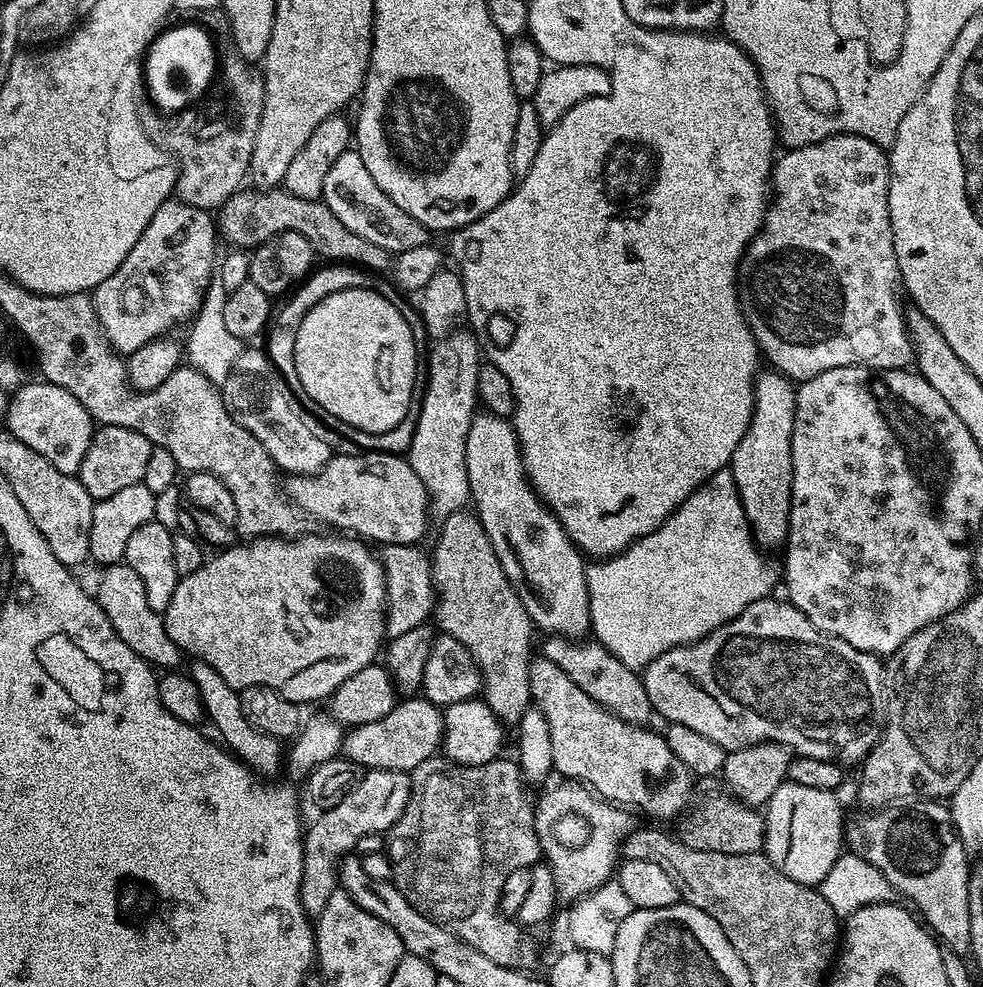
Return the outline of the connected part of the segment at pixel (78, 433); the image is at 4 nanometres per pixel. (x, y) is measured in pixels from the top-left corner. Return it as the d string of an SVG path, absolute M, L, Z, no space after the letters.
M36 378L33 384L25 382L9 395L8 409L3 423L6 425L7 432L14 438L18 438L18 442L26 442L30 450L38 450L38 454L42 454L46 462L50 462L67 476L76 476L79 473L82 458L86 456L94 431L94 421L92 415L86 410L86 406L82 406L82 402L74 398L74 394L62 390L62 386L54 386L43 378Z

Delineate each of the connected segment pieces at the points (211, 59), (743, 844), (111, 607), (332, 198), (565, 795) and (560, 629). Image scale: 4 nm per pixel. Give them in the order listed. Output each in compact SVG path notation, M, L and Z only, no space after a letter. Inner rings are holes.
M194 23L167 27L152 40L144 55L142 82L145 93L148 92L151 102L158 109L172 112L171 114L181 113L207 90L215 72L216 75L218 72L218 56L216 60L216 48L212 38L211 33ZM176 74L180 76L183 84L176 80Z
M697 779L690 807L679 817L678 839L694 850L722 854L754 854L764 847L764 817L751 804L743 804L727 791L708 788L709 781Z
M123 562L107 565L103 569L100 581L94 587L94 595L101 610L110 620L110 626L147 664L156 670L176 670L181 667L182 653L175 642L166 634L164 617L161 613L150 610L150 602L146 602L146 586L142 586L142 578L134 574L129 564Z
M355 150L343 152L330 166L330 170L326 170L322 199L326 206L330 206L330 214L334 214L334 218L338 218L346 230L354 230L358 238L366 238L366 242L374 242L374 246L382 246L382 250L390 254L414 250L414 246L429 243L430 230L422 226L418 218L410 218L406 210L390 202L374 178L370 178L366 162L362 162L360 153Z
M560 782L540 804L535 805L536 833L540 851L554 874L556 895L575 902L613 879L618 868L620 846L634 827L633 813L597 796L591 788L575 782Z
M477 411L472 418L470 434L466 434L466 474L468 475L468 495L474 505L476 516L502 562L502 570L514 586L526 614L530 614L533 625L544 634L584 638L592 627L590 618L590 598L588 597L588 569L585 557L576 543L569 538L552 509L541 502L528 475L524 472L524 463L520 458L520 443L516 431L512 429L511 419L496 416L493 412Z

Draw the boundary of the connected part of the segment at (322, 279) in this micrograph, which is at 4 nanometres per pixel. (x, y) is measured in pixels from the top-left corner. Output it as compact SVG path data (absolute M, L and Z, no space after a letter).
M328 262L323 266L325 268L317 267L315 270L309 272L308 275L296 285L291 295L283 301L285 304L282 305L281 308L279 305L278 311L271 317L270 323L266 329L266 337L268 336L266 355L272 359L272 365L282 374L286 386L290 386L290 390L295 394L294 399L297 405L299 405L309 417L320 421L321 424L326 425L326 427L335 429L338 434L344 435L352 442L356 442L363 451L394 452L397 454L407 453L410 442L412 441L412 435L416 429L416 423L418 422L418 414L420 413L419 403L409 403L407 418L401 421L392 432L358 432L354 426L350 426L350 422L337 420L334 414L322 410L322 406L318 406L318 402L314 402L314 398L310 398L310 394L300 391L298 370L294 370L294 338L298 338L298 326L302 326L302 318L306 318L306 314L310 314L310 310L314 306L318 306L318 302L322 302L322 298L330 298L330 294L338 294L338 290L369 288L378 294L386 296L390 302L394 302L394 306L398 309L398 314L402 314L402 319L406 322L406 326L410 326L410 334L414 334L414 342L417 346L423 345L424 340L426 340L424 322L420 319L419 311L417 311L413 305L411 308L411 306L403 300L405 297L401 295L399 291L396 291L397 293L392 292L393 285L391 283L388 285L386 281L380 280L384 278L381 278L379 275L373 274L371 271L365 270L359 266L353 266L343 262Z

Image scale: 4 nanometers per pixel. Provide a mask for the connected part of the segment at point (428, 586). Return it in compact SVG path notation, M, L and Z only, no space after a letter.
M385 544L379 549L378 559L384 565L386 585L386 632L389 637L406 634L414 626L425 623L436 606L436 587L432 585L432 566L427 555L410 544Z

